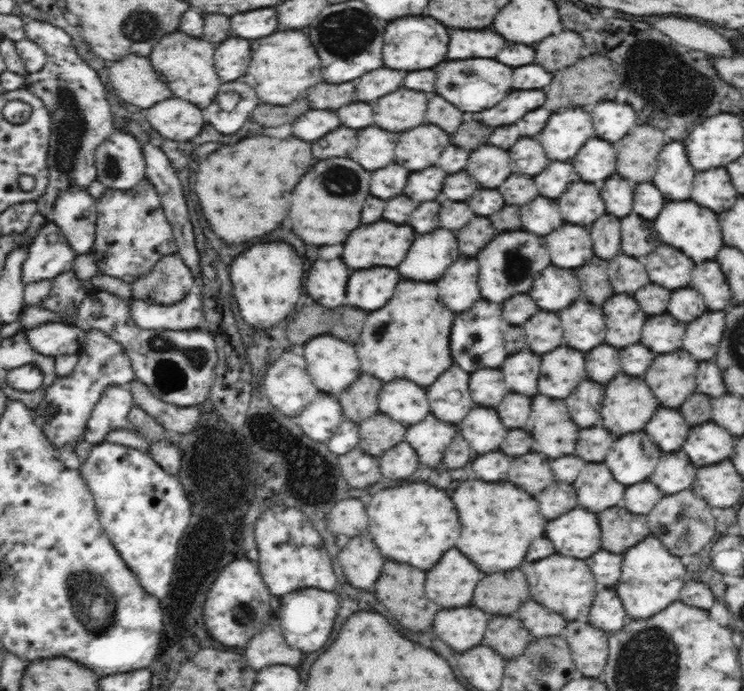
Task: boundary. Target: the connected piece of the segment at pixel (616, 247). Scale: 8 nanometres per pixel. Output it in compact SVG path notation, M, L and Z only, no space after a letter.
M602 216L598 218L592 228L590 228L592 244L594 244L594 254L598 258L614 258L618 256L620 250L620 220L614 216Z

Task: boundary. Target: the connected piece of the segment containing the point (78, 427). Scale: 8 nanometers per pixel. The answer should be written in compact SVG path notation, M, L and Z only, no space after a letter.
M90 330L86 336L83 353L79 354L79 359L74 370L66 376L55 380L44 393L44 398L37 404L38 410L46 408L55 408L55 413L50 415L41 426L43 433L47 436L50 443L56 450L67 445L74 445L78 440L84 439L88 419L90 418L94 405L100 400L106 388L112 386L126 386L135 378L134 369L131 367L130 359L124 354L122 347L116 342L110 340L107 334L99 330Z

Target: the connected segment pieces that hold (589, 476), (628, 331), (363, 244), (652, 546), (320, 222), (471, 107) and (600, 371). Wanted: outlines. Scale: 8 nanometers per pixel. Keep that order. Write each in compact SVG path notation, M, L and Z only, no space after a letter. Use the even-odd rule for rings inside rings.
M586 464L574 482L578 506L590 512L600 512L616 506L622 500L624 486L618 484L604 464Z
M616 294L612 296L604 306L606 314L606 342L624 348L628 344L636 344L640 340L640 330L646 320L646 314L640 310L634 298L626 294Z
M376 222L354 230L344 242L342 260L350 268L390 266L396 268L414 240L412 226Z
M655 536L644 538L640 544L630 548L622 560L622 578L616 584L616 592L624 604L624 610L629 620L650 618L660 610L668 608L674 600L678 600L680 588L684 586L684 566Z
M332 158L322 160L314 166L312 172L306 172L306 176L300 180L300 184L292 192L292 206L290 206L290 220L294 224L294 232L308 244L314 246L332 246L342 244L346 240L346 234L350 234L354 228L360 226L360 212L362 204L368 196L368 184L370 184L370 172L364 170L358 162L348 158ZM332 164L338 164L338 192L332 194L324 180L320 178L330 170Z
M452 60L446 62L444 68L438 68L436 94L444 96L462 112L480 112L484 108L492 108L512 90L512 72L514 68L498 62L498 60Z
M598 346L586 354L588 376L596 382L610 382L620 370L618 350L612 346Z

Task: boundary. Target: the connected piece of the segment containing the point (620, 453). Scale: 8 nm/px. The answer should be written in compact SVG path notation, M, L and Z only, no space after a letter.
M634 432L620 436L614 448L606 456L606 466L612 470L614 478L626 486L638 484L654 472L660 458L658 446L648 438L646 432Z

